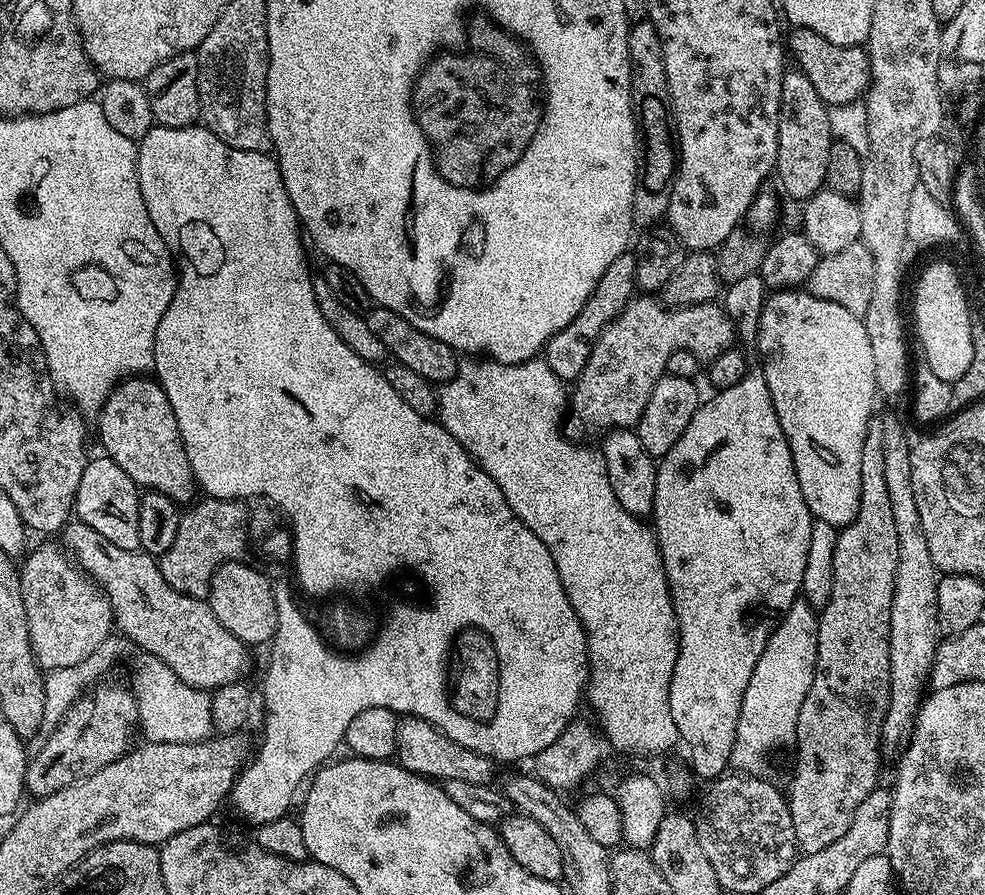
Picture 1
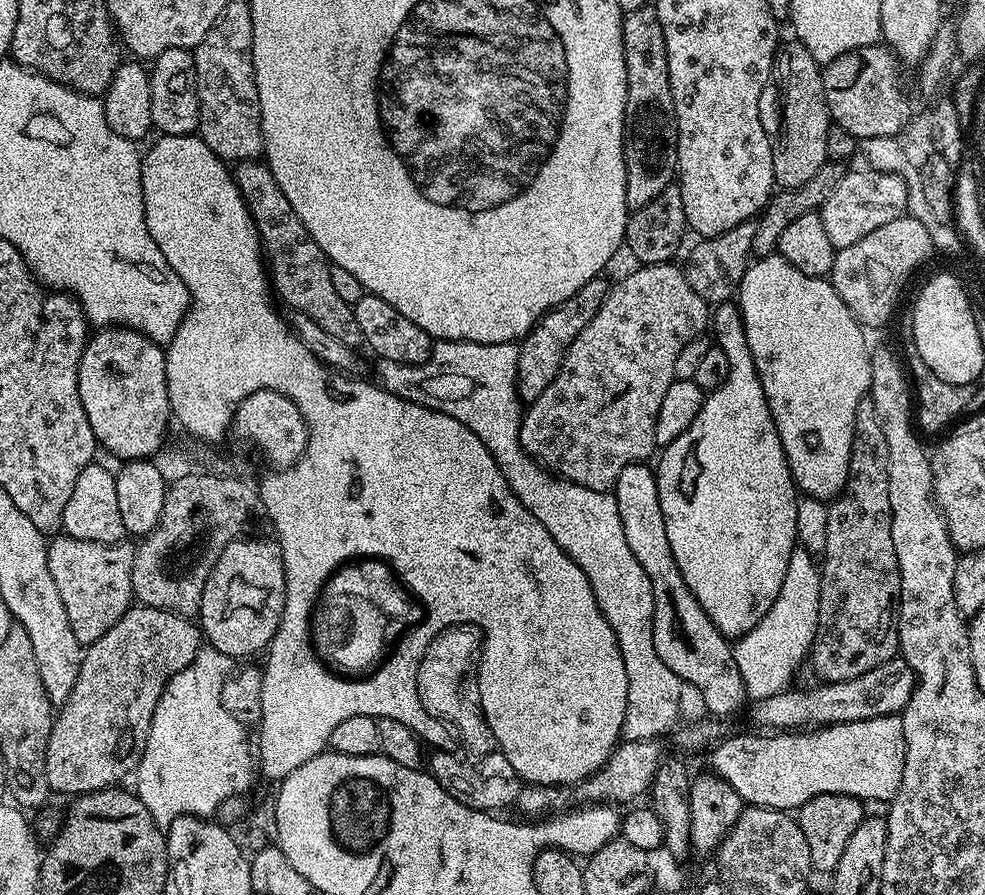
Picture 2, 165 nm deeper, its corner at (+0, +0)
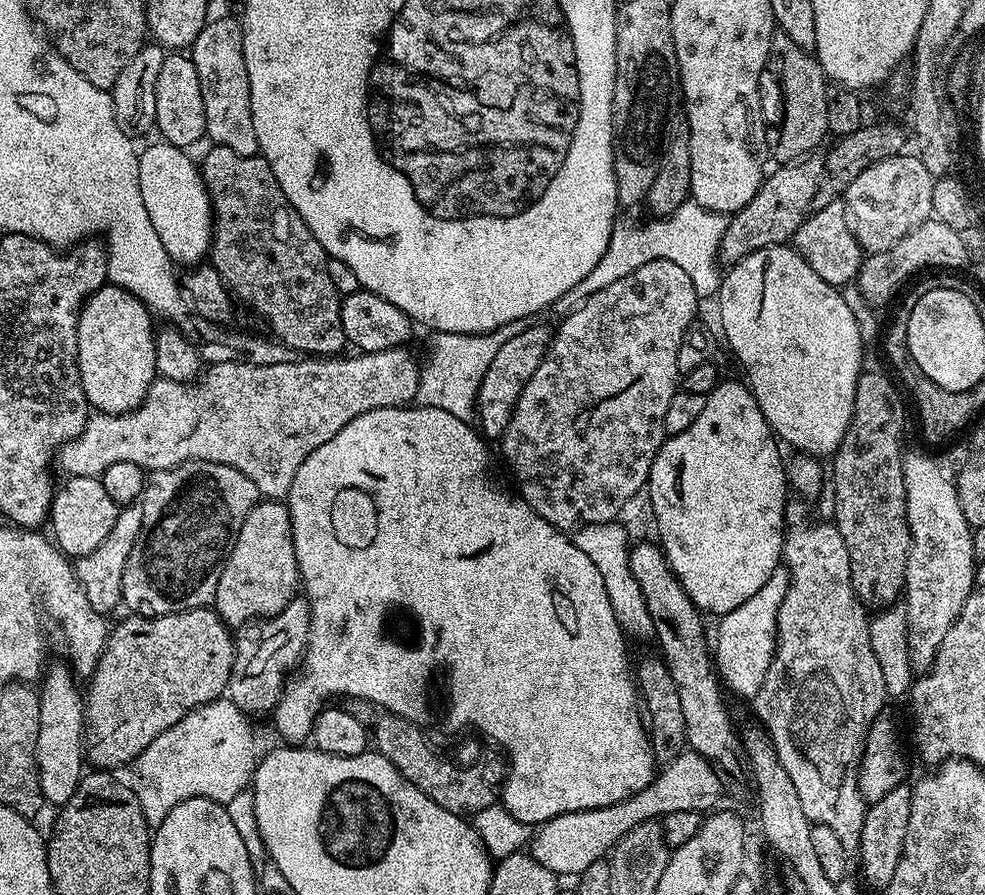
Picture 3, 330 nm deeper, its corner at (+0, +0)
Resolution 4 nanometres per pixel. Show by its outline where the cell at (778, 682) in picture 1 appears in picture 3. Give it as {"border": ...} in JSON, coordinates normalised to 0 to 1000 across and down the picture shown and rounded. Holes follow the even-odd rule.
{"border":[[[793,632],[778,646],[778,655],[768,660],[762,668],[757,668],[753,677],[741,682],[741,686],[730,689],[725,711],[725,745],[740,774],[748,773],[751,778],[762,780],[770,775],[778,749],[782,749],[784,732],[788,725],[788,696],[790,677],[798,668],[802,653],[799,635]]]}

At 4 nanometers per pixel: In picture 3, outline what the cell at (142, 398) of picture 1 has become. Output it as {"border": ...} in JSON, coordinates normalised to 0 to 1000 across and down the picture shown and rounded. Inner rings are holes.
{"border":[[[113,315],[85,336],[79,355],[79,409],[83,436],[97,460],[134,460],[159,423],[155,350],[135,326]]]}

